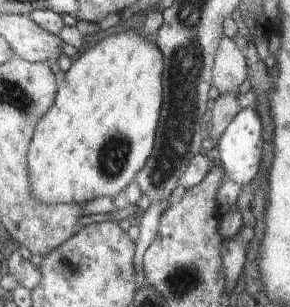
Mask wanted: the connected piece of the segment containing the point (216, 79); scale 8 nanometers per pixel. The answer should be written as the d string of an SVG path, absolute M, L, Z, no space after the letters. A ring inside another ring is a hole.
M224 35L218 44L214 66L212 67L212 84L220 95L239 94L240 85L248 76L248 64L243 50L234 39Z

